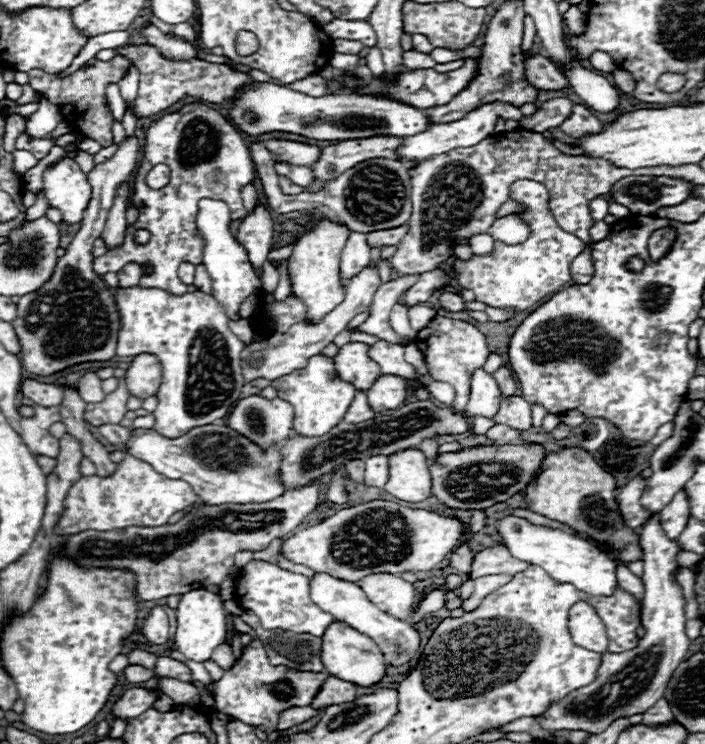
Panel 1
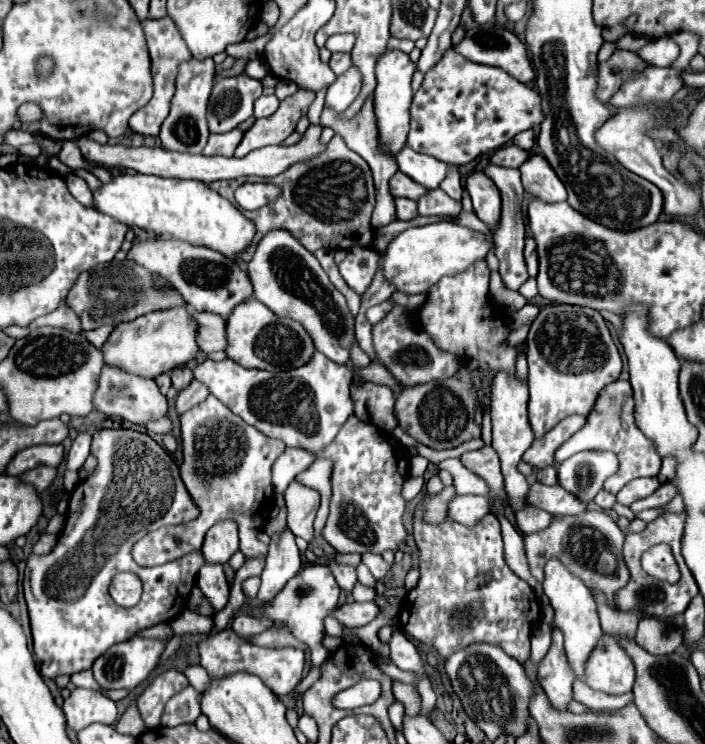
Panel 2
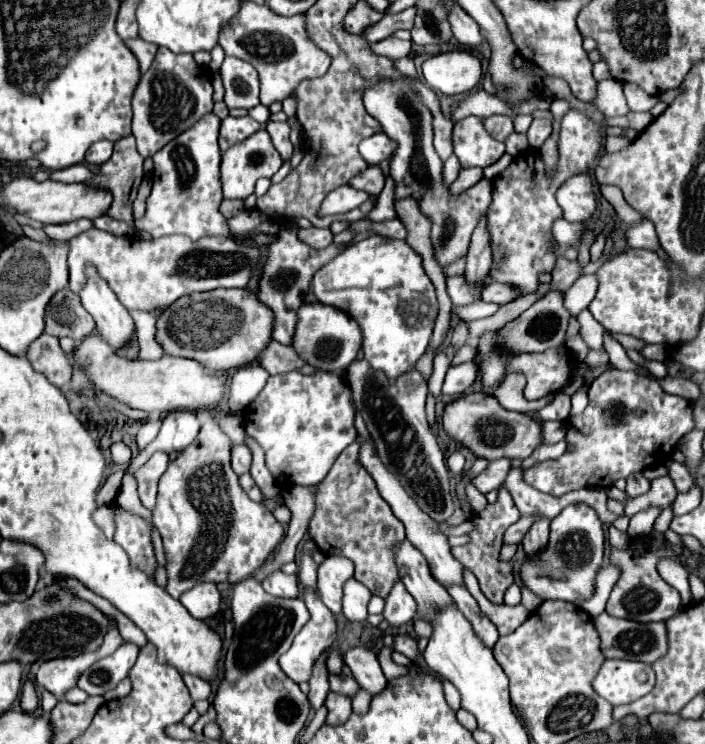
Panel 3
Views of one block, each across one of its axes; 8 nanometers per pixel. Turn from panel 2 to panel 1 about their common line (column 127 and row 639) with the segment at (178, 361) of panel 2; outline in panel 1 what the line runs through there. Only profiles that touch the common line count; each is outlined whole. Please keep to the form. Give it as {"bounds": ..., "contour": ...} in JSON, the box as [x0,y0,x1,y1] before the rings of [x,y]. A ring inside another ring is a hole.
{"bounds":[322,622,386,686],"contour":[[[334,622],[332,628],[328,628],[328,632],[324,632],[322,664],[332,676],[352,682],[356,686],[374,686],[386,676],[386,662],[384,662],[380,648],[376,646],[376,642],[372,638],[356,632],[354,628],[348,628],[348,624],[340,624],[340,622]]]}

